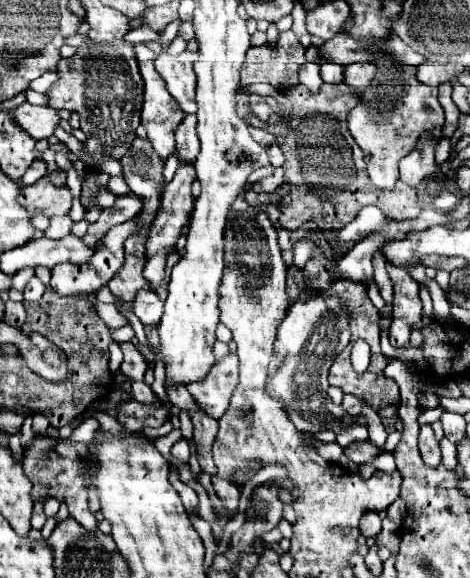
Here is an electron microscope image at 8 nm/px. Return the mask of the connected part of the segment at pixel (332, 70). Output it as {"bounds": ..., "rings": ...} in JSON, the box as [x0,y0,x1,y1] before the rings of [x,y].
{"bounds":[320,63,343,84],"rings":[[[325,63],[320,67],[321,77],[325,83],[338,84],[343,82],[343,67],[335,63]]]}

